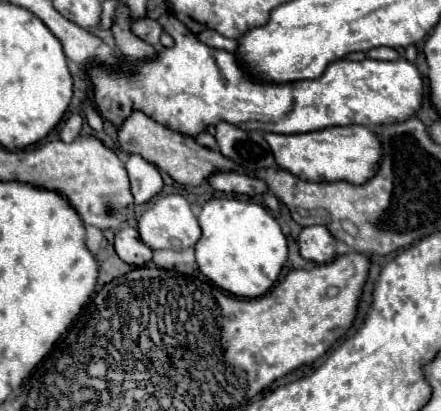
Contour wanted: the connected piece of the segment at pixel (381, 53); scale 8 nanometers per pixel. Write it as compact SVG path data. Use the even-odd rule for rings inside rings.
M374 48L368 52L368 56L376 60L398 60L398 52L394 48Z

